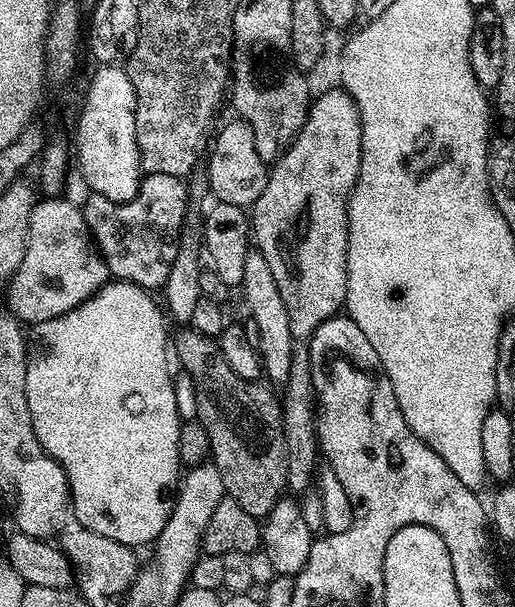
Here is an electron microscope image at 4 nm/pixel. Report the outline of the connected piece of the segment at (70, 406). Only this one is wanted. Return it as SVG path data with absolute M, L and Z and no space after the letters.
M109 282L93 294L86 302L82 302L72 312L62 314L53 320L47 320L41 324L35 325L34 332L36 332L36 344L34 340L34 351L31 353L28 361L28 405L30 406L30 418L32 425L36 431L38 442L48 451L48 454L54 457L57 462L63 466L65 474L68 476L68 490L70 493L70 508L71 511L76 511L75 519L79 523L84 524L90 530L94 530L98 534L102 534L106 538L110 538L114 542L122 542L129 546L137 546L136 544L151 545L159 538L159 534L163 527L166 526L168 515L170 511L170 497L173 495L174 489L177 487L178 481L182 476L182 465L180 462L180 455L178 454L178 434L180 433L181 418L178 414L178 406L174 402L174 386L172 381L174 379L173 369L168 369L168 356L170 360L170 336L168 340L168 332L164 329L164 320L166 321L165 313L151 300L149 293L145 289L140 288L137 284L130 284L127 282Z

